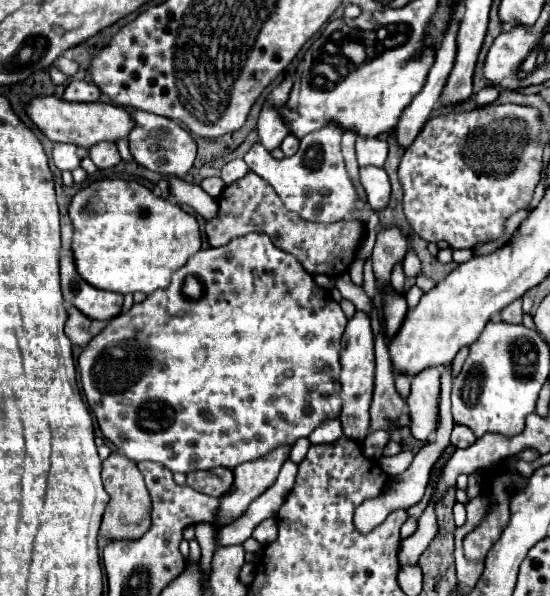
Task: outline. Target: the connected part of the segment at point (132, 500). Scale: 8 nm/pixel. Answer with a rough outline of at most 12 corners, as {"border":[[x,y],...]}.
{"border":[[122,454],[102,462],[110,500],[100,536],[138,540],[152,504],[136,464]]}

